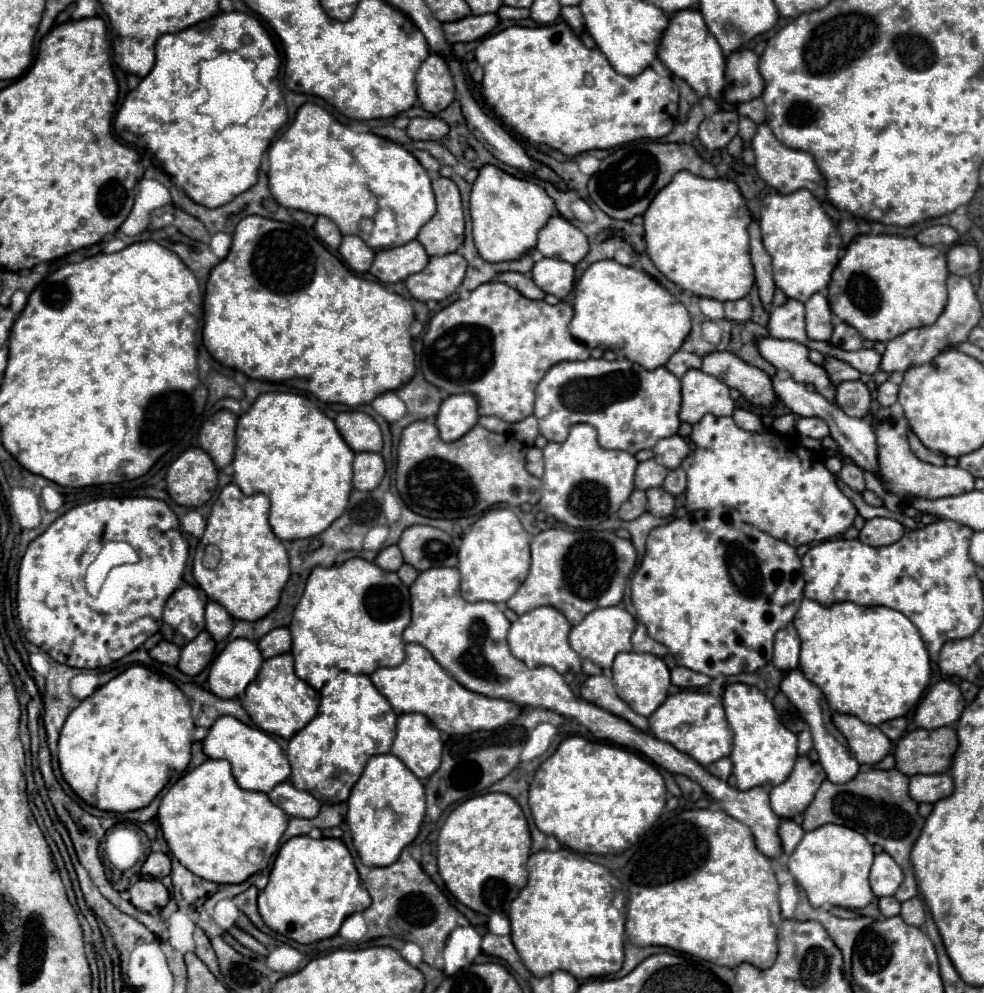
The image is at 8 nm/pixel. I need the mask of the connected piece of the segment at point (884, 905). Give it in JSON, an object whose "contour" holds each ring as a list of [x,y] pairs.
{"contour":[[[879,898],[879,910],[885,918],[897,916],[901,912],[901,904],[895,898]]]}

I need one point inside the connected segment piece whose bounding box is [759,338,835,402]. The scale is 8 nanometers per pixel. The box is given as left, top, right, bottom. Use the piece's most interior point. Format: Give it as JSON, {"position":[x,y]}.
{"position":[789,355]}

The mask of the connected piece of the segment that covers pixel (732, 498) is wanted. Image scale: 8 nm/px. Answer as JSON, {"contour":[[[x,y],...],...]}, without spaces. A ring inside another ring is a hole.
{"contour":[[[707,414],[701,422],[693,426],[691,440],[695,442],[695,452],[687,456],[681,464],[687,474],[685,508],[689,512],[709,510],[717,506],[735,508],[747,524],[771,534],[777,540],[785,540],[793,548],[811,542],[823,542],[837,534],[843,534],[855,520],[857,508],[853,502],[837,488],[835,476],[817,460],[809,450],[797,446],[795,450],[783,446],[783,438],[771,430],[767,432],[747,432],[739,428],[733,418],[717,418]]]}

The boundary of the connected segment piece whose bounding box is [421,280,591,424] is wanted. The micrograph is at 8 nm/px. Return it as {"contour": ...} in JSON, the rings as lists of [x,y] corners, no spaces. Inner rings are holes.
{"contour":[[[497,280],[481,284],[481,288],[475,288],[469,294],[469,298],[459,298],[457,302],[449,304],[441,312],[437,312],[437,316],[431,318],[429,328],[423,336],[425,346],[423,350],[425,358],[421,358],[423,376],[427,382],[449,394],[467,392],[475,396],[481,416],[491,414],[513,424],[533,414],[535,386],[553,364],[589,358],[591,350],[579,340],[575,340],[567,330],[571,318],[573,318],[571,302],[559,302],[551,306],[545,300],[529,300],[515,288]]]}

